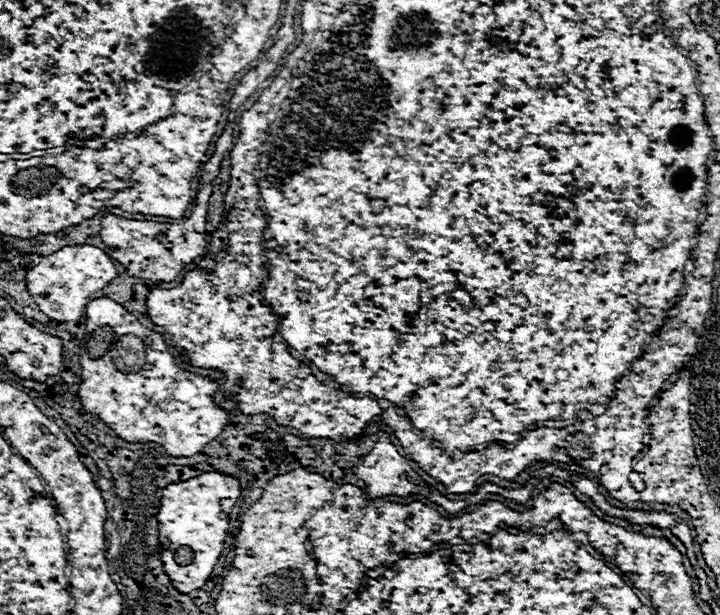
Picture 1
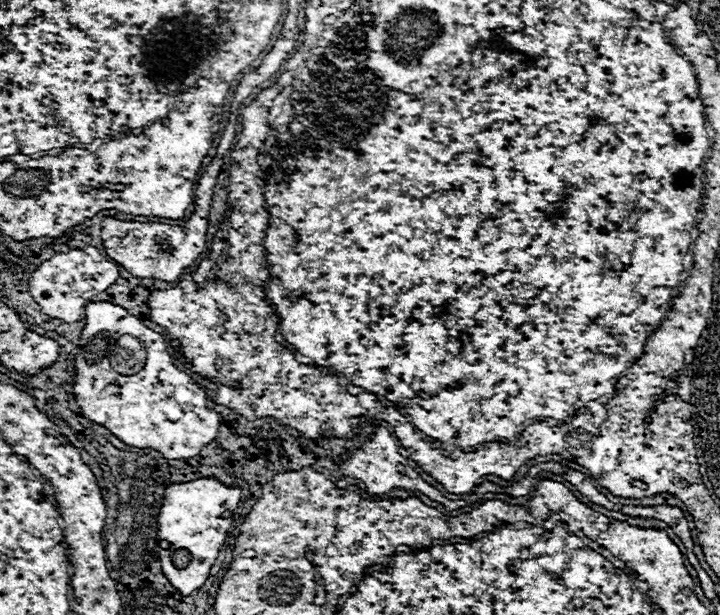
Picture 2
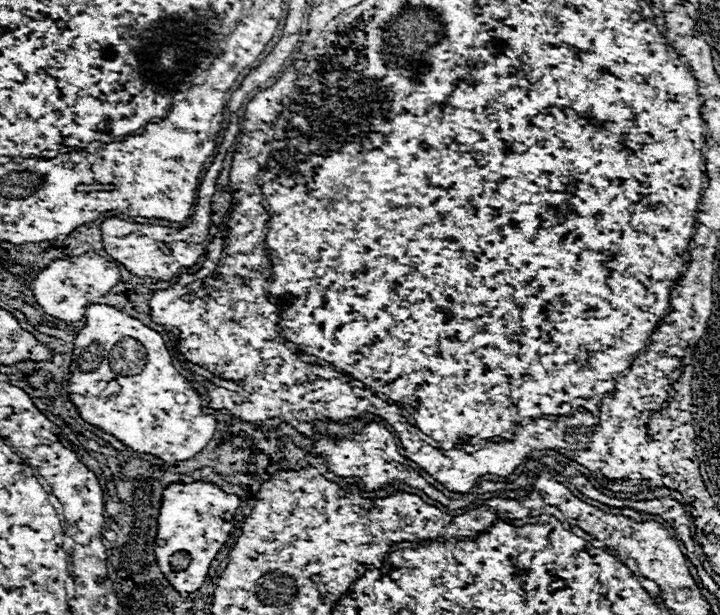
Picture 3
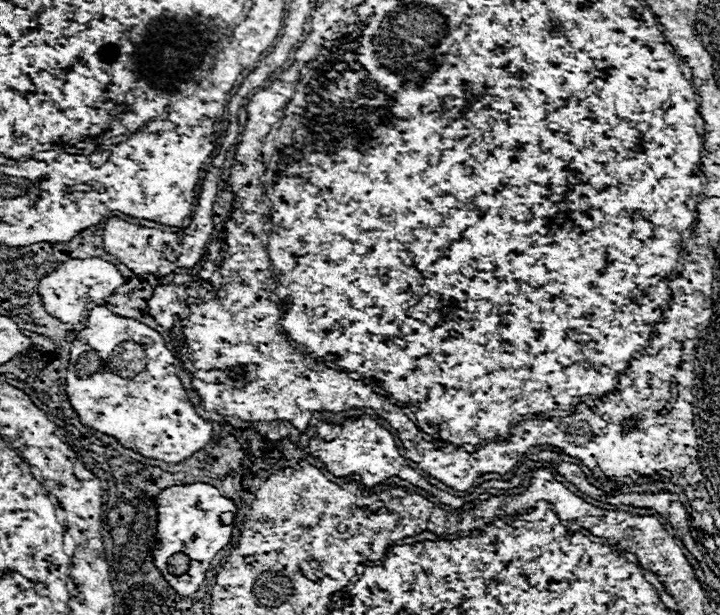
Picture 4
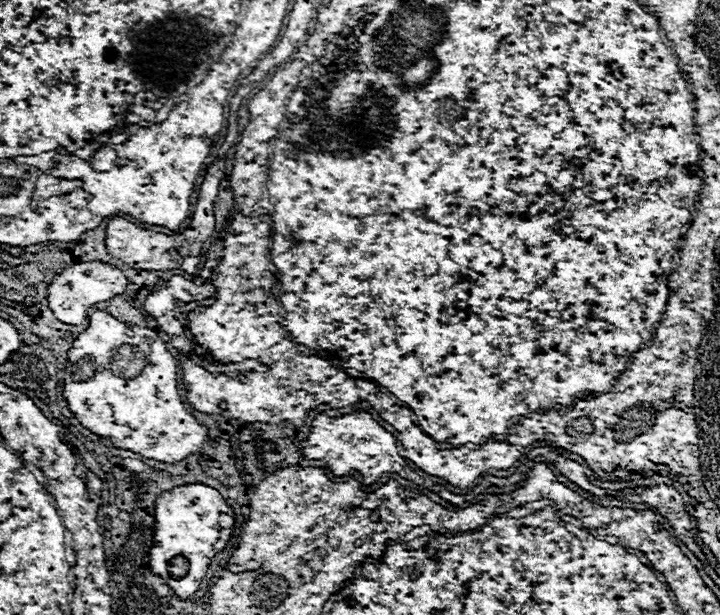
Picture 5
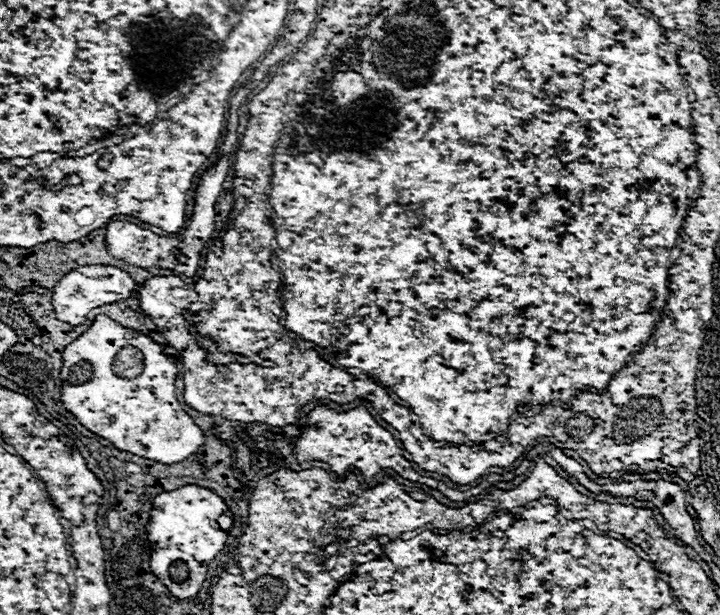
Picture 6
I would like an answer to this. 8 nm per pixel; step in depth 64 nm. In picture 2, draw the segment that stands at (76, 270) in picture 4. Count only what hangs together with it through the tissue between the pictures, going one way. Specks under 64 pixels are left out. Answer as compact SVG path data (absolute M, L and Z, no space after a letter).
M86 246L84 250L58 252L50 260L42 262L28 280L28 290L32 298L40 304L42 312L50 318L58 318L62 322L78 322L82 320L82 308L90 302L92 296L104 292L118 278L118 266L110 262L98 248Z

